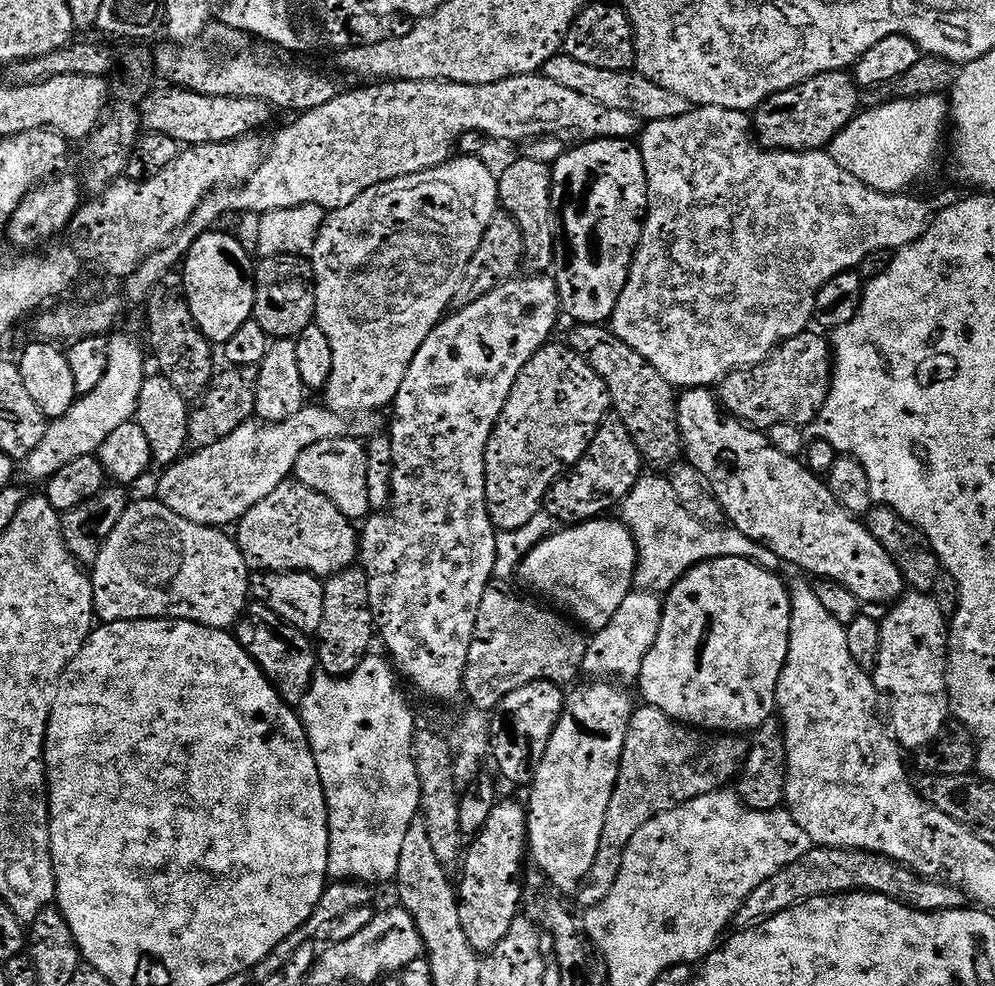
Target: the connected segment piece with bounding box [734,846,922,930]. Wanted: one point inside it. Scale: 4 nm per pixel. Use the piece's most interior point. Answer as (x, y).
(822, 871)

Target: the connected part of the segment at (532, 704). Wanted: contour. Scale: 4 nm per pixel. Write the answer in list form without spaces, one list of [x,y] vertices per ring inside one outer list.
[[[551,680],[530,682],[530,686],[514,690],[514,694],[501,702],[498,709],[500,725],[497,728],[495,725],[490,752],[494,758],[496,755],[500,772],[510,783],[528,786],[535,780],[538,766],[542,766],[542,758],[550,746],[550,738],[564,713],[565,703],[565,689]]]

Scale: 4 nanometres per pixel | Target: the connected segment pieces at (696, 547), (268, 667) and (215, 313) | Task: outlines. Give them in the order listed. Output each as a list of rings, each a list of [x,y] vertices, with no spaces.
[[[641,475],[632,493],[625,498],[622,520],[636,539],[635,587],[645,592],[664,594],[694,566],[707,560],[737,555],[738,548],[732,541],[731,531],[723,532],[720,526],[704,523],[680,501],[667,475],[652,475],[656,476]]]
[[[261,604],[249,607],[240,623],[237,624],[234,635],[239,644],[250,654],[252,660],[263,670],[264,676],[275,686],[276,692],[283,698],[284,703],[295,708],[300,707],[318,674],[319,659],[313,641],[310,642],[311,639],[305,633],[290,626],[268,607]]]
[[[209,230],[203,232],[193,244],[182,261],[184,293],[194,314],[194,322],[202,334],[213,345],[222,346],[239,330],[247,320],[253,319],[252,311],[256,301],[256,281],[254,279],[254,260],[248,257],[246,245],[228,232]]]

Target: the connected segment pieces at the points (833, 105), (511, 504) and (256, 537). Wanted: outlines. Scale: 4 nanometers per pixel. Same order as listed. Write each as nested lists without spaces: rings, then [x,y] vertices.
[[[847,71],[824,72],[821,76],[802,82],[797,88],[782,90],[754,112],[754,136],[763,147],[782,152],[814,152],[827,149],[832,139],[857,116],[861,89]]]
[[[549,342],[526,362],[510,398],[502,410],[500,420],[486,450],[486,498],[492,524],[501,532],[516,531],[541,515],[548,491],[562,473],[578,463],[586,454],[600,425],[613,411],[612,395],[606,382],[592,369],[592,365],[569,348],[567,343]]]
[[[295,478],[284,481],[268,498],[262,499],[238,523],[240,553],[246,558],[249,569],[262,572],[311,572],[313,576],[327,578],[345,572],[357,563],[362,552],[362,540],[353,521],[322,494],[310,490]]]

